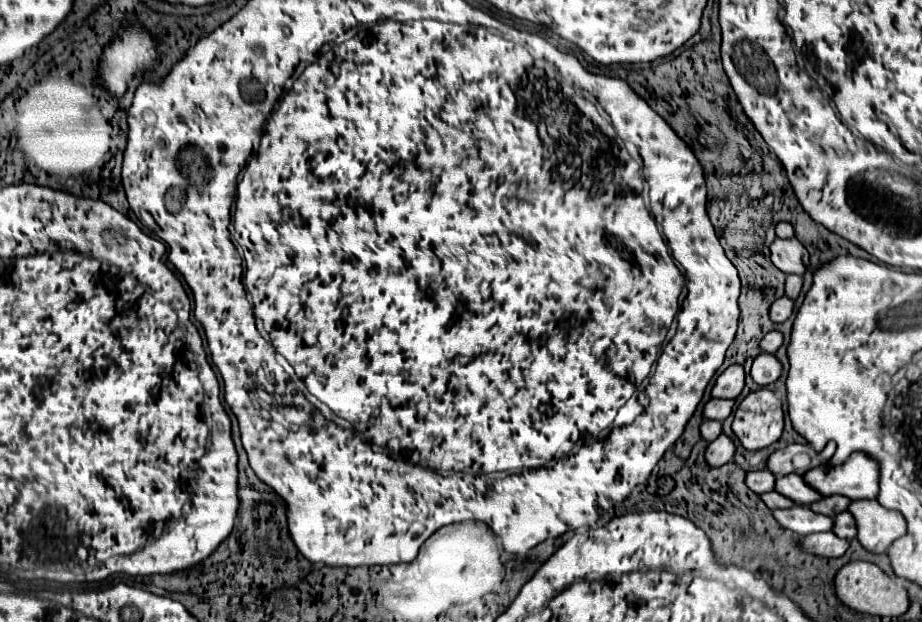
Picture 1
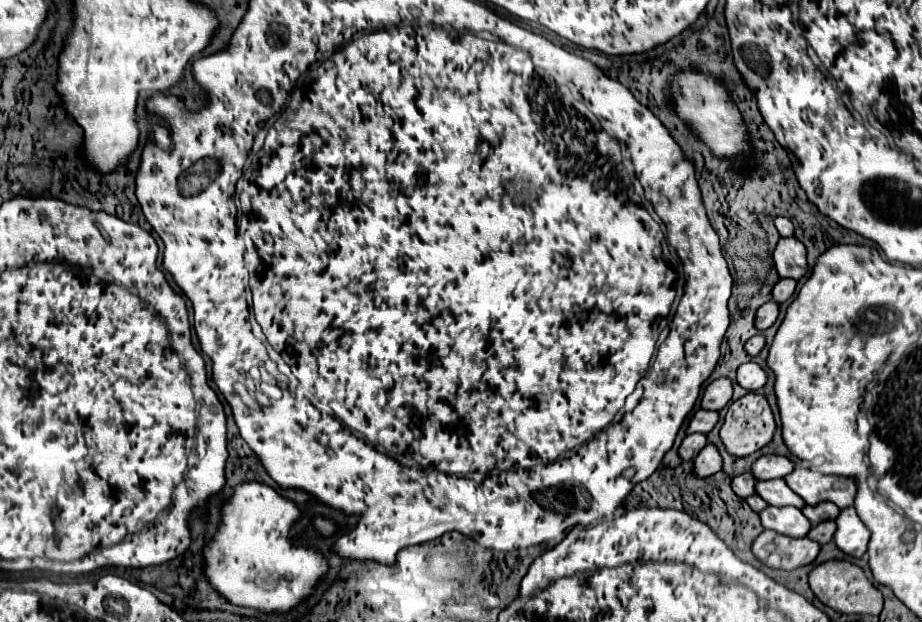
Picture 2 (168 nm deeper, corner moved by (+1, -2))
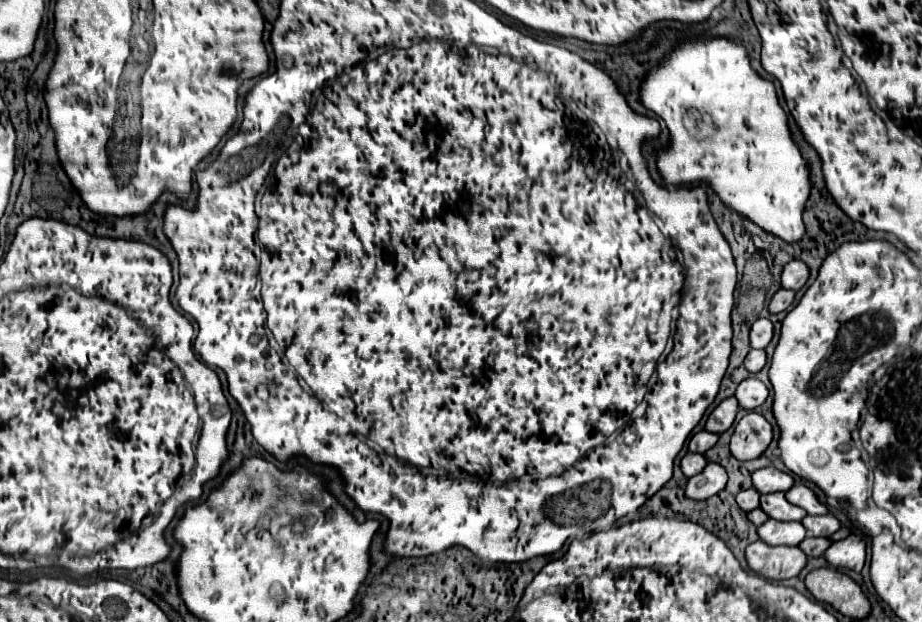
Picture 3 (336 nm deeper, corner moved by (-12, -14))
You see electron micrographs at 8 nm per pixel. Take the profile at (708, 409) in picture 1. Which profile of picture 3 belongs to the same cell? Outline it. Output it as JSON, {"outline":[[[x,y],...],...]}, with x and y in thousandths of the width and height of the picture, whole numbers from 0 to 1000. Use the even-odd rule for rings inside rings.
{"outline":[[[760,691],[760,695],[756,695],[756,698],[747,707],[747,727],[765,730],[769,720],[773,720],[773,717],[775,717],[778,704],[780,704],[778,698],[769,698],[769,695]]]}

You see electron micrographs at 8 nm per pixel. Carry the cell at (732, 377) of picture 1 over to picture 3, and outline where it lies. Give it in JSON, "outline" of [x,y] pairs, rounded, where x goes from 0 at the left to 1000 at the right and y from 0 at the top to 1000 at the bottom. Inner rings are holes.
{"outline":[[[793,637],[793,640],[786,640],[786,643],[769,666],[767,682],[765,682],[765,691],[773,695],[773,698],[784,698],[786,691],[793,688],[799,659],[802,659],[799,643],[797,643],[795,637]]]}

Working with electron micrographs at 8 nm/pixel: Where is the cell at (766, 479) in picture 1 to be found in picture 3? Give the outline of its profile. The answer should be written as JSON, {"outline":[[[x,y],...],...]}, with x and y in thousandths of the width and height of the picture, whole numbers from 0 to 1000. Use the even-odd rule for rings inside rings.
{"outline":[[[812,785],[812,788],[802,791],[802,794],[797,797],[797,804],[799,804],[799,810],[802,810],[804,820],[812,823],[812,820],[817,820],[817,817],[823,814],[823,791],[817,788],[817,785]]]}

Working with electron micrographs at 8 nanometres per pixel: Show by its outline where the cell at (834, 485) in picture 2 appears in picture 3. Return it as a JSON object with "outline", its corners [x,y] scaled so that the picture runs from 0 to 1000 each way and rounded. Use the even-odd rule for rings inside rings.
{"outline":[[[862,778],[860,785],[856,785],[851,791],[851,801],[858,810],[871,817],[875,826],[897,826],[897,817],[886,804],[882,788],[877,788],[873,778]]]}

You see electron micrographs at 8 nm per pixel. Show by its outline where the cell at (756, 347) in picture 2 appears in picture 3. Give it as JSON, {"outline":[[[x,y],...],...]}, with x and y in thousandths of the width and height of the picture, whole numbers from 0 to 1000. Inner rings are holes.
{"outline":[[[815,563],[808,576],[808,592],[815,598],[815,601],[821,601],[828,588],[830,588],[832,576],[830,576],[830,563]]]}

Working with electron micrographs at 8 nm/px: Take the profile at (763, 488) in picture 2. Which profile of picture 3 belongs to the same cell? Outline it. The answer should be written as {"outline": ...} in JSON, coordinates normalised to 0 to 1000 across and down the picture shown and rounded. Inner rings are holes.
{"outline":[[[849,791],[828,794],[825,797],[825,820],[834,833],[838,833],[838,836],[851,836],[851,839],[856,839],[856,836],[869,836],[873,830],[873,820],[856,810]]]}

